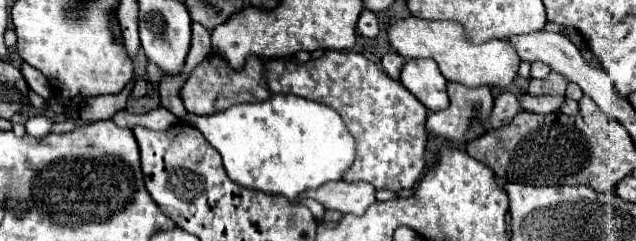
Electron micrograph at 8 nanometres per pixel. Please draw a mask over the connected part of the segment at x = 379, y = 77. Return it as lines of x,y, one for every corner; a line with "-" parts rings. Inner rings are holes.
327,50
323,57
299,63
295,59
269,59
263,69
273,95
293,93
335,109
355,139
355,163
345,181
367,181
375,189
411,189
425,167
427,109
395,79
379,71
373,61
354,51

